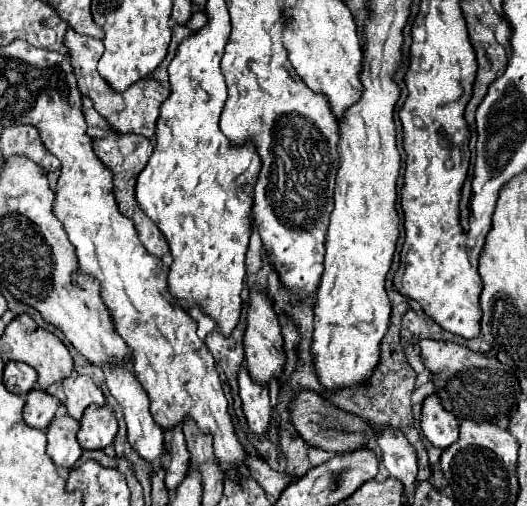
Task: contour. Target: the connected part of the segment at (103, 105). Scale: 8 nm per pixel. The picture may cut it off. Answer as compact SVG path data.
M69 27L65 33L65 45L69 49L69 61L73 65L73 71L75 71L77 83L79 83L79 91L83 95L91 97L91 101L95 103L95 109L109 121L109 125L115 127L115 131L119 131L119 133L137 133L137 135L153 137L157 117L159 117L159 105L167 99L169 89L165 85L161 85L157 79L145 77L145 79L133 83L129 89L119 93L97 71L97 61L103 53L103 41L101 39L81 35Z

